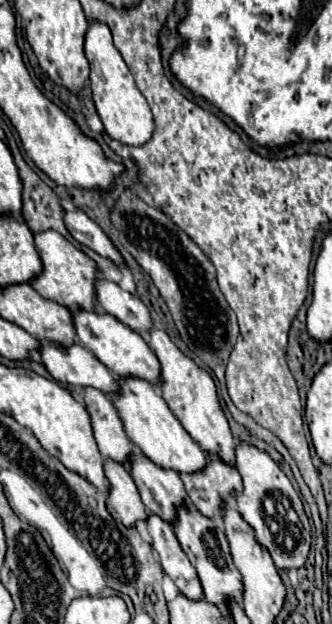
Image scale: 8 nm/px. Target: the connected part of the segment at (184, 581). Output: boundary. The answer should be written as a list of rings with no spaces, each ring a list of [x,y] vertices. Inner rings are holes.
[[[148,513],[146,527],[152,537],[152,549],[156,551],[170,579],[178,585],[178,589],[186,597],[192,597],[192,599],[202,597],[202,585],[200,585],[200,579],[196,577],[196,569],[192,569],[192,563],[188,561],[188,557],[184,557],[184,551],[176,541],[172,525],[156,517],[154,513]]]

